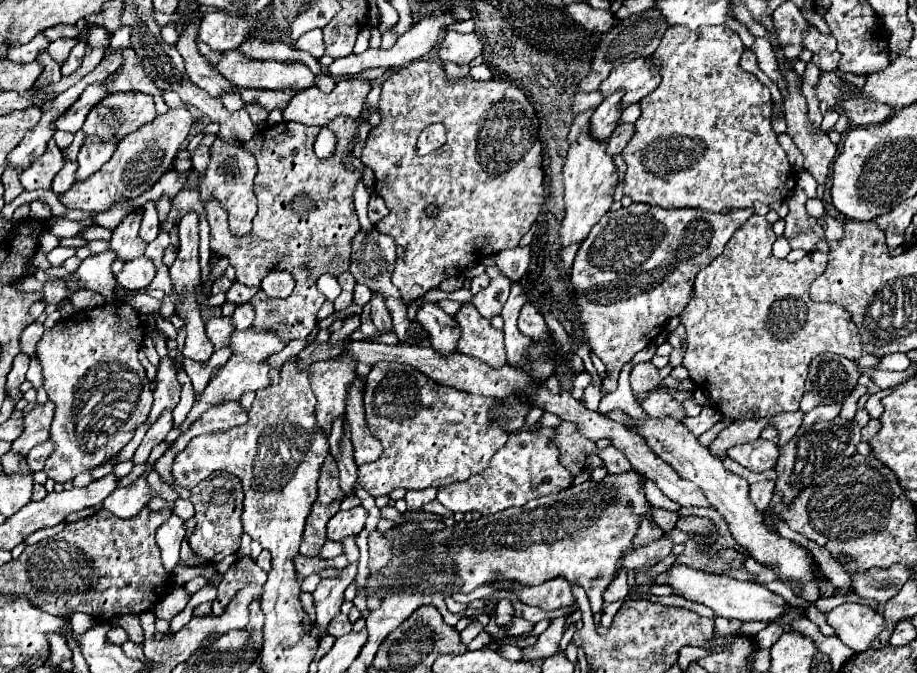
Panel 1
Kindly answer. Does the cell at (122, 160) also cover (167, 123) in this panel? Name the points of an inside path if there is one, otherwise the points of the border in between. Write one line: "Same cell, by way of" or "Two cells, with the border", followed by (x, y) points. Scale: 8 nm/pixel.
Same cell, by way of (141, 135)

